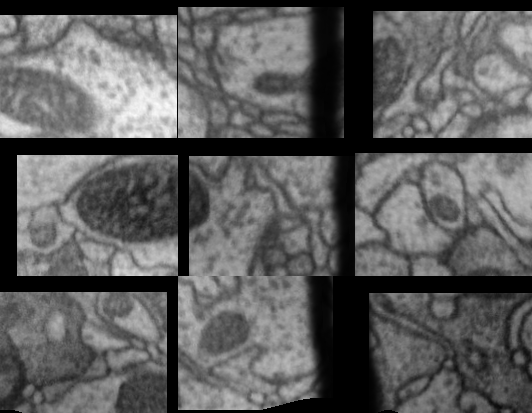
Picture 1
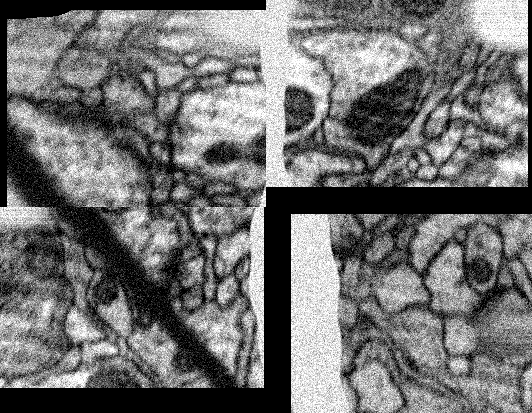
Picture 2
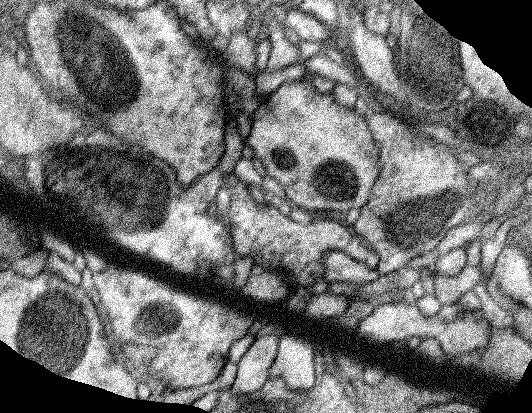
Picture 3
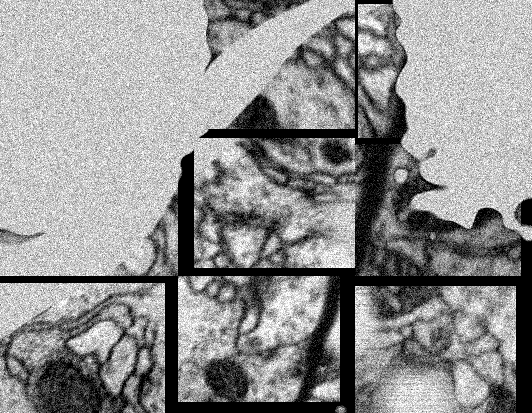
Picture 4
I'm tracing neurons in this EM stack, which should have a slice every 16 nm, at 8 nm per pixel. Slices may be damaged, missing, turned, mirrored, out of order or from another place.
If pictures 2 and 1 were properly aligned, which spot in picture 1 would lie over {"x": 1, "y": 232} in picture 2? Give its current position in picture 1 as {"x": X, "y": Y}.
{"x": 25, "y": 255}

